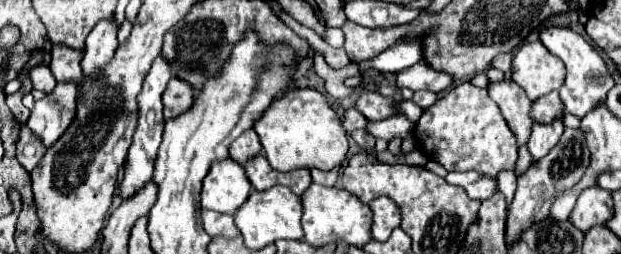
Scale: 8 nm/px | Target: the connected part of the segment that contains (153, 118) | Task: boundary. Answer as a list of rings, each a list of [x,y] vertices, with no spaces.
[[[159,54],[151,64],[151,70],[147,72],[147,78],[143,82],[143,90],[139,94],[139,126],[135,130],[133,144],[131,144],[131,148],[127,152],[129,162],[125,166],[123,182],[119,184],[123,198],[129,198],[129,194],[135,194],[135,190],[139,190],[139,186],[145,186],[145,182],[149,182],[153,178],[153,164],[155,164],[155,158],[157,158],[157,148],[161,144],[163,126],[165,126],[161,94],[163,94],[163,90],[165,90],[165,86],[169,82],[169,78],[171,78],[169,62],[163,58],[163,54]]]

